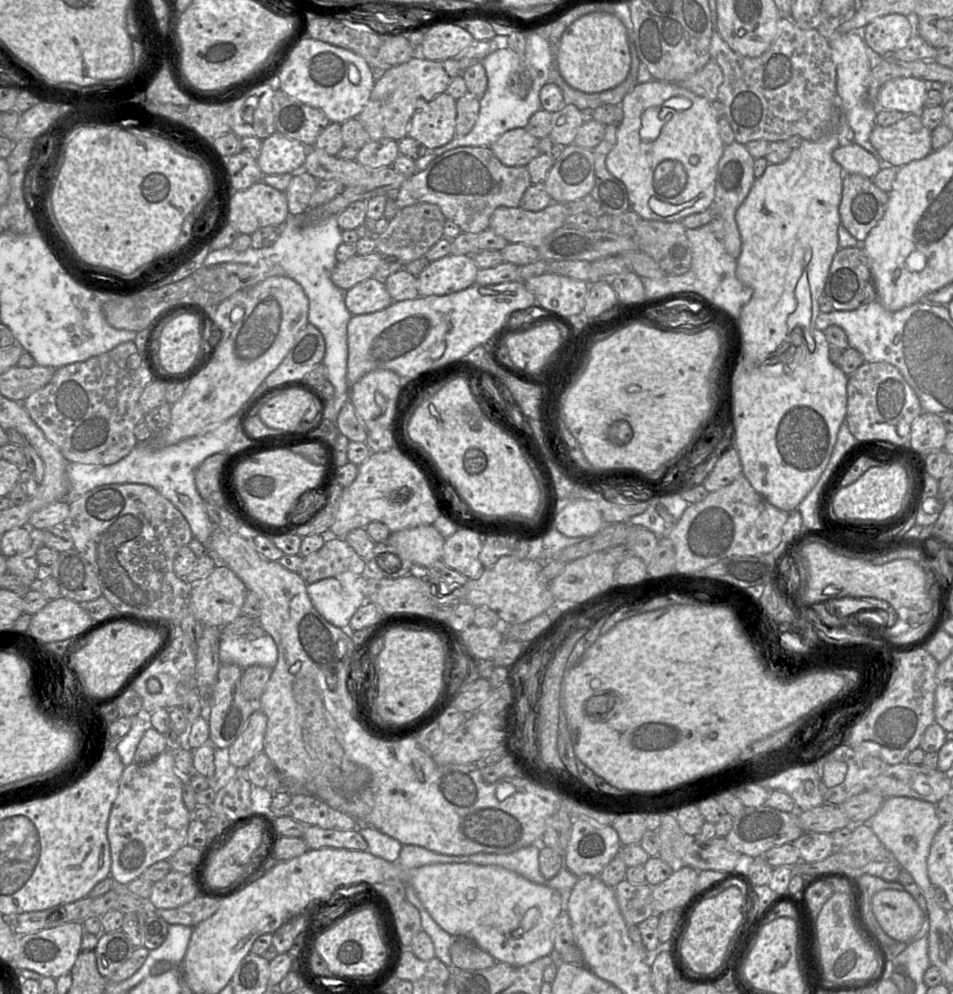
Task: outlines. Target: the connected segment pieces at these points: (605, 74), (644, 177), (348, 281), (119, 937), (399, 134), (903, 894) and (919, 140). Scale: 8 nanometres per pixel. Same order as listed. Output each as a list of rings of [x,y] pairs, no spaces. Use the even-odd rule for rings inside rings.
[[[606,12],[581,16],[564,31],[555,48],[555,65],[571,87],[584,93],[615,88],[626,79],[631,66],[626,27],[620,19]]]
[[[652,79],[646,83],[638,83],[624,96],[621,103],[623,105],[624,118],[617,126],[616,143],[606,156],[606,167],[612,175],[625,184],[630,209],[648,220],[672,222],[680,221],[688,215],[699,213],[709,208],[714,201],[717,166],[725,146],[719,135],[718,118],[712,107],[712,102],[681,87],[678,83]],[[693,155],[697,155],[700,159],[699,162],[694,165],[690,162],[690,157]]]
[[[378,251],[355,254],[335,265],[331,272],[331,280],[337,288],[347,291],[358,283],[374,277],[382,257]]]
[[[122,930],[101,933],[95,949],[99,973],[104,978],[112,976],[131,957],[134,949]]]
[[[416,53],[408,62],[386,68],[378,74],[370,98],[356,118],[368,132],[370,140],[390,138],[399,141],[408,135],[408,126],[416,108],[432,100],[437,95],[446,92],[450,82],[458,75],[462,75],[462,71],[457,59],[449,58],[443,61],[431,61]]]
[[[879,890],[871,899],[871,909],[882,931],[897,942],[912,942],[925,920],[925,913],[907,891]]]
[[[919,113],[908,114],[886,127],[875,125],[870,142],[881,162],[894,168],[921,160],[933,151],[932,131],[922,124]]]

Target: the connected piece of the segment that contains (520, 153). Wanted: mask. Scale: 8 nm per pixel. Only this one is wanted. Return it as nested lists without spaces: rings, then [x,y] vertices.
[[[514,128],[502,134],[490,149],[506,166],[526,166],[540,154],[538,144],[539,139],[525,128]]]

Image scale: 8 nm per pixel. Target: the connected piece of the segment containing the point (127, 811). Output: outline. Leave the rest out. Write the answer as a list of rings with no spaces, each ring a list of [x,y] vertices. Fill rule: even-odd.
[[[166,749],[151,762],[133,762],[122,772],[107,827],[111,852],[110,876],[116,884],[128,885],[152,864],[168,860],[186,844],[192,813],[183,802],[185,777],[175,767],[175,752]]]

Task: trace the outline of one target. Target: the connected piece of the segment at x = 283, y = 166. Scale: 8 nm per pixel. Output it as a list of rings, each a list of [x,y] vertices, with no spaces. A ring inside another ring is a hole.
[[[275,131],[262,140],[256,161],[263,175],[295,174],[303,169],[307,150],[301,142]]]

